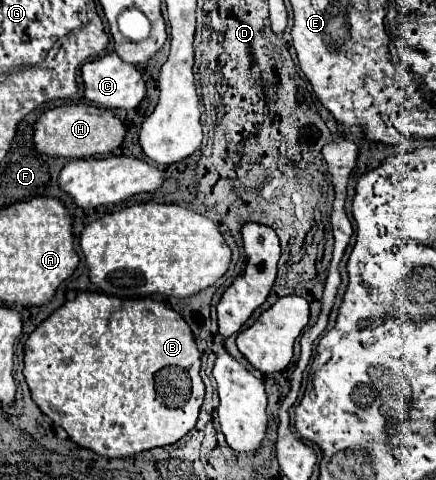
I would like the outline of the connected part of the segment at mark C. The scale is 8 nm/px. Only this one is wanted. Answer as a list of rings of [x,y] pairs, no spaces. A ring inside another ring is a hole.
[[[115,53],[103,55],[81,67],[81,79],[85,89],[85,99],[101,109],[135,109],[145,97],[145,81],[135,65],[121,61]]]

